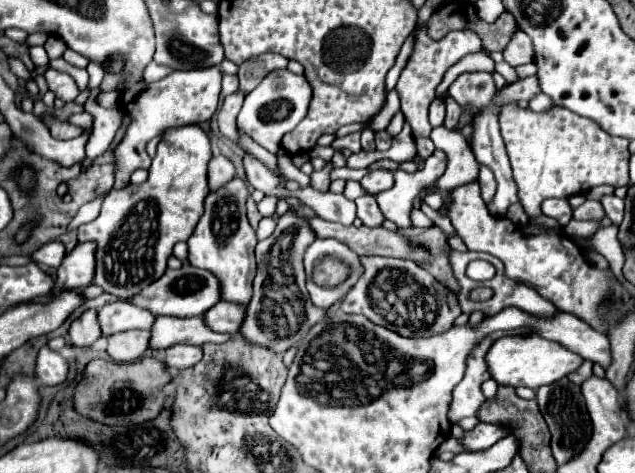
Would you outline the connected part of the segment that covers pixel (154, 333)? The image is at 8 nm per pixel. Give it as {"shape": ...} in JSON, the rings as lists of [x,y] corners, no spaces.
{"shape":[[[159,316],[155,318],[151,326],[151,336],[149,336],[149,348],[151,350],[165,350],[173,344],[195,344],[201,346],[205,342],[227,342],[231,336],[229,334],[217,334],[211,332],[203,320],[197,318],[171,318],[171,316]]]}

